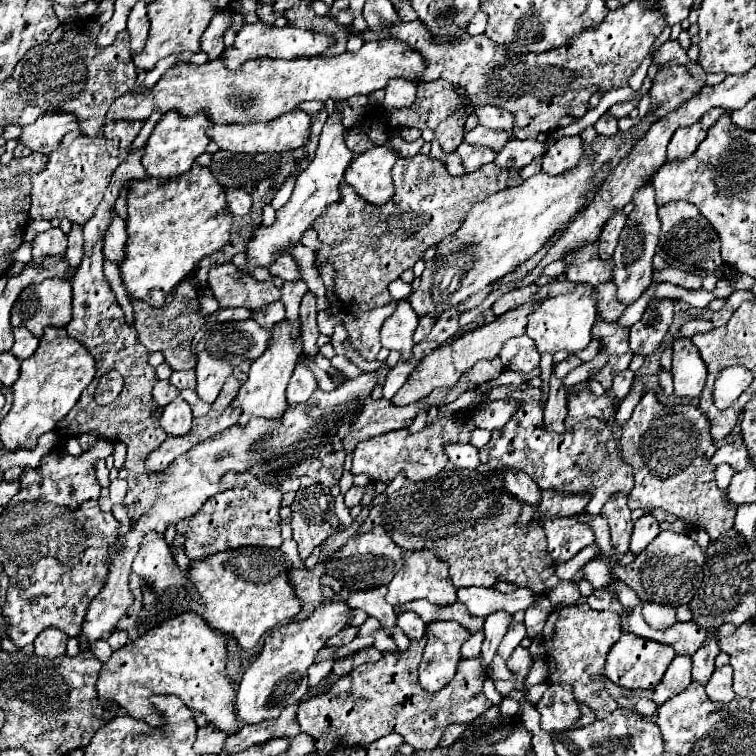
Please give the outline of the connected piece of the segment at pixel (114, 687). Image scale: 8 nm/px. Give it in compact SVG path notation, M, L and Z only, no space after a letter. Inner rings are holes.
M181 613L167 619L149 629L143 637L113 651L109 661L101 667L97 697L99 701L115 701L133 719L157 727L161 721L157 721L157 711L147 705L147 699L151 695L177 695L189 709L203 713L217 729L235 733L235 691L225 673L225 641L225 635L205 625L197 613Z

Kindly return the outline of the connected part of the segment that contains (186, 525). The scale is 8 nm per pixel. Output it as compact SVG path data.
M227 473L225 489L213 495L189 521L179 521L177 531L185 535L185 555L191 561L205 561L207 557L235 547L281 547L281 517L279 517L281 489L279 485L263 483L253 473Z

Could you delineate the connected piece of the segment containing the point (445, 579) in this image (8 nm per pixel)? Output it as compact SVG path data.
M425 549L405 551L403 553L403 567L389 583L387 603L391 603L395 607L395 605L405 605L415 599L427 599L435 605L451 605L451 603L455 603L455 591L457 589L451 585L447 565L443 561L437 561L437 557L433 557L433 553L429 553Z

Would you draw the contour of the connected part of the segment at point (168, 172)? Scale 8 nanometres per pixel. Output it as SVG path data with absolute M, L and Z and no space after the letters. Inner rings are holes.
M165 113L161 121L155 125L151 137L145 143L141 165L149 177L179 177L181 173L189 171L195 159L205 153L209 137L205 129L211 125L207 117L177 117L177 113Z

